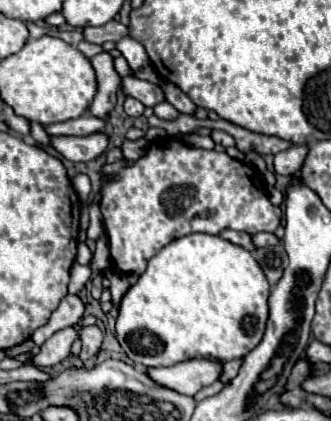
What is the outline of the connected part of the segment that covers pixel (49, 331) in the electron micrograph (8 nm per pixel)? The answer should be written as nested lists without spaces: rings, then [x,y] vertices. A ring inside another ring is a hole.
[[[68,294],[66,298],[62,298],[62,302],[58,304],[58,308],[54,310],[52,318],[48,320],[46,326],[40,326],[34,334],[32,334],[32,340],[34,344],[44,344],[54,332],[62,330],[62,328],[68,328],[68,326],[76,326],[80,320],[82,320],[82,314],[84,314],[84,302],[74,296],[74,294]]]

